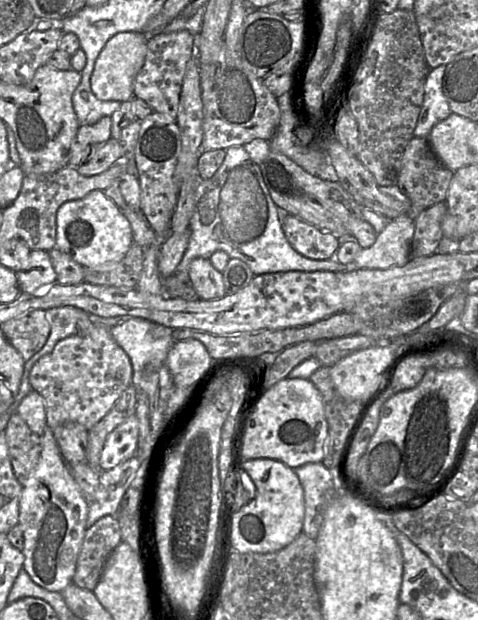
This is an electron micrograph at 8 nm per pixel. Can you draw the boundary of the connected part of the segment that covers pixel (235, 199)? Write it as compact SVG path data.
M243 146L227 148L225 159L216 173L210 179L202 180L197 186L195 209L190 219L189 228L191 236L188 247L173 274L187 284L192 284L189 277L190 263L198 257L210 259L217 250L226 252L230 258L244 261L255 276L286 271L346 271L346 266L334 258L327 260L310 259L292 248L282 229L282 212L270 196L259 165L251 159Z

